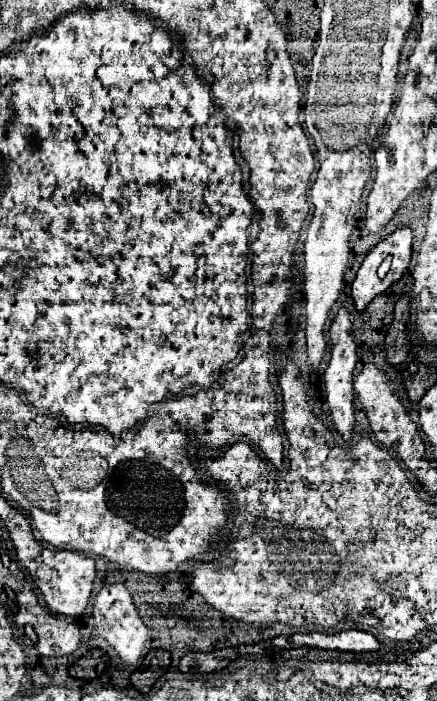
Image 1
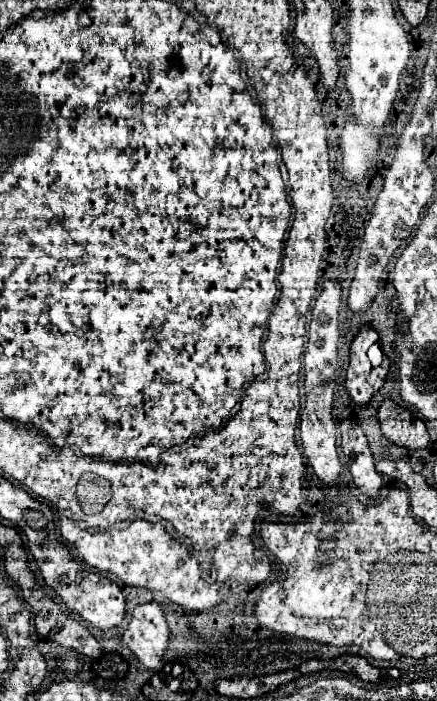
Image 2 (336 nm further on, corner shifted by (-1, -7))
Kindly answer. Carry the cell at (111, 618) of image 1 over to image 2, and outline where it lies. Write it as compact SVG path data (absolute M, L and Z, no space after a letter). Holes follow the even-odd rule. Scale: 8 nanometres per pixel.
M160 603L138 605L124 633L124 643L134 651L138 661L148 669L160 669L170 639L170 627Z

